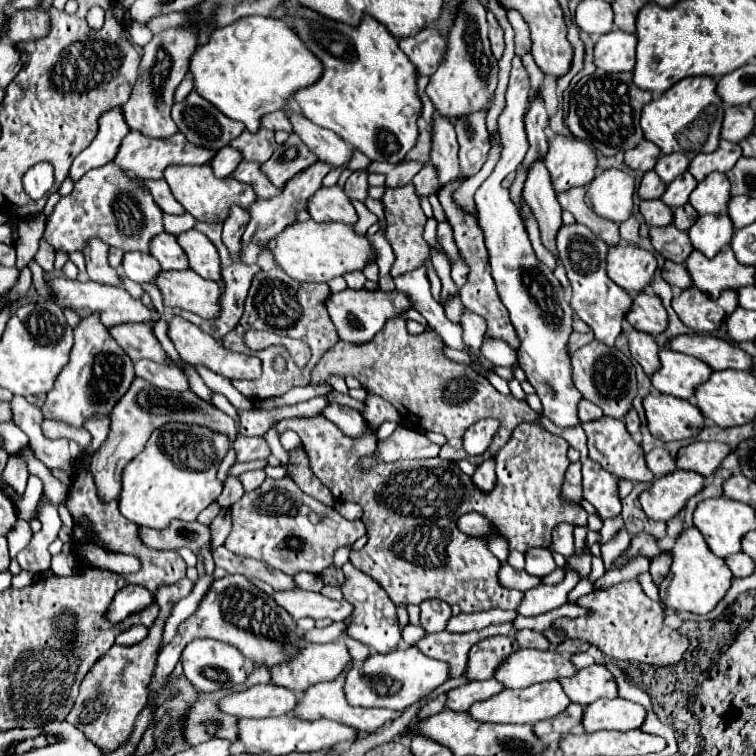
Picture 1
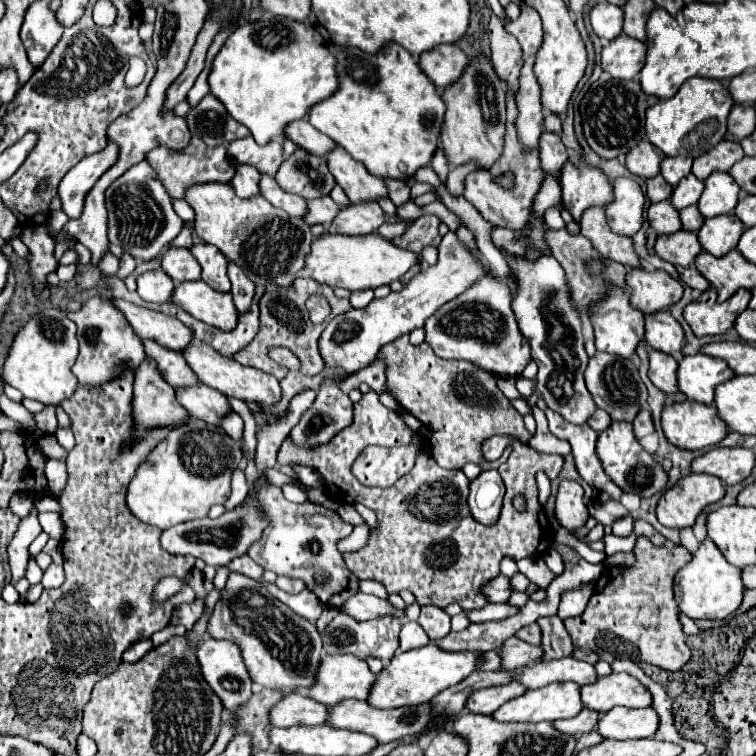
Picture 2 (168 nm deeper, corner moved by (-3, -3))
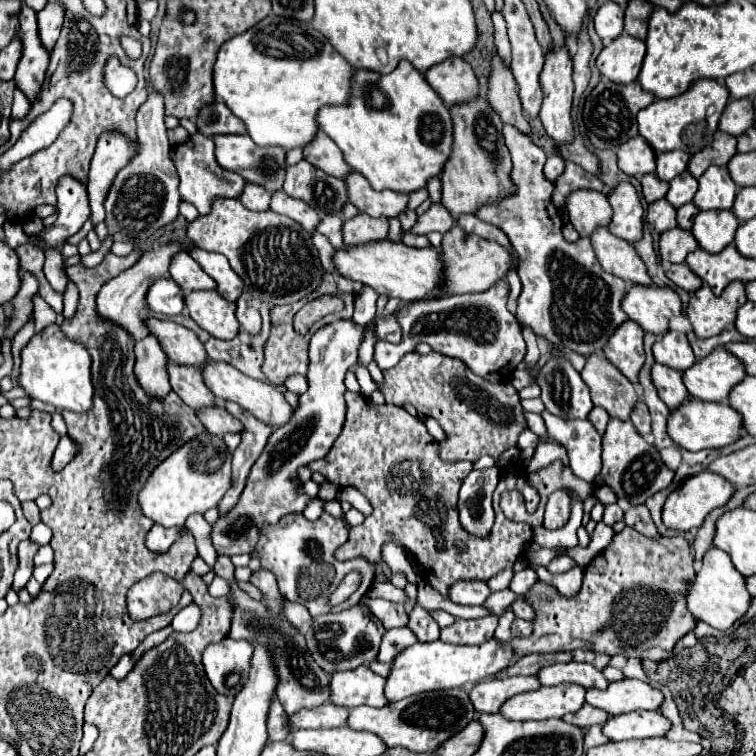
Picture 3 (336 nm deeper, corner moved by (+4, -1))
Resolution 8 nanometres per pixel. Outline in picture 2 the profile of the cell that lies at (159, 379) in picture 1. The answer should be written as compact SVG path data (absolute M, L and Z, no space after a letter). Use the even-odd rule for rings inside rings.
M195 384L195 388L175 388L175 396L193 418L209 424L219 424L223 414L231 410L227 398L205 384Z

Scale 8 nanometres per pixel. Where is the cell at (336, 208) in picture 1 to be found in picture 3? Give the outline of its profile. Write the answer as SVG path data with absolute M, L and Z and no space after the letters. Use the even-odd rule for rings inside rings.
M358 214L344 224L342 234L344 234L344 242L348 246L386 240L388 220L386 218L370 218L368 214Z

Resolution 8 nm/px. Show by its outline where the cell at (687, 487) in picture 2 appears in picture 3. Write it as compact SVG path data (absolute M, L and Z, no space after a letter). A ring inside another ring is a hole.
M704 470L700 474L690 476L678 490L674 490L662 510L662 520L668 528L672 530L680 530L680 532L688 532L688 530L698 530L704 522L704 518L720 506L726 506L728 500L732 498L732 494L736 492L736 488L726 482L726 478L722 478L720 474L714 474L710 470Z

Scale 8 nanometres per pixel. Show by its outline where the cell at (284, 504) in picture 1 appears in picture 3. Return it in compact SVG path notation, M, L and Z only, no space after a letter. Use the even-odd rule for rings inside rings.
M288 514L288 516L280 518L278 524L262 528L262 536L260 536L260 542L254 550L254 554L260 556L262 568L270 570L276 576L280 594L286 600L298 602L298 604L306 606L312 616L318 616L318 614L324 614L328 610L338 612L342 608L342 606L330 608L328 596L336 590L340 580L350 570L362 572L360 598L366 594L366 590L374 582L376 566L372 566L370 562L364 562L364 558L348 560L348 562L340 562L334 558L334 550L338 546L342 546L346 540L348 540L348 528L340 518L334 518L330 514L322 514L316 522L310 522L302 514Z

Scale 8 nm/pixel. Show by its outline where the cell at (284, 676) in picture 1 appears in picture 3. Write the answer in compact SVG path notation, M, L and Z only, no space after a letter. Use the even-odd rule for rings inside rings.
M360 666L348 672L336 672L330 684L330 702L346 708L386 706L390 702L388 698L384 698L384 682L386 678L374 674L368 666Z

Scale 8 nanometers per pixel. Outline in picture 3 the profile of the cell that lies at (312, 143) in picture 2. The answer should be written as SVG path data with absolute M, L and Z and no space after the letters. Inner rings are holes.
M322 130L308 146L304 146L304 158L312 166L326 172L328 176L334 176L340 180L346 180L346 176L352 172L352 168L344 162L340 148Z

